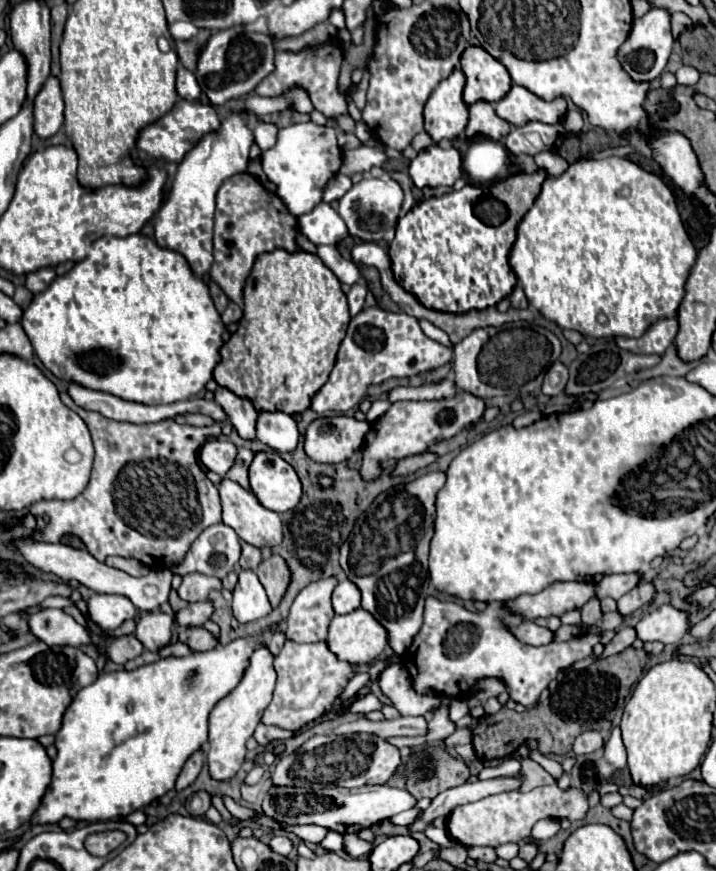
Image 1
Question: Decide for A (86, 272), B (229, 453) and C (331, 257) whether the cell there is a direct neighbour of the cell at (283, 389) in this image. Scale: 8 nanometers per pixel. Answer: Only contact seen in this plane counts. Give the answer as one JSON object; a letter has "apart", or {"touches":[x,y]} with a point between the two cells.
{"A":{"touches":[218,362]},"B":"apart","C":{"touches":[328,268]}}

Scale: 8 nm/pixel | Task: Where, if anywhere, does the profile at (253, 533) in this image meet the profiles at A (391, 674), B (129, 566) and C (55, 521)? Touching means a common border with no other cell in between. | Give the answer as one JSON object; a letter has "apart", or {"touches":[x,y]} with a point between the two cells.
{"A":"apart","B":"apart","C":{"touches":[219,502]}}

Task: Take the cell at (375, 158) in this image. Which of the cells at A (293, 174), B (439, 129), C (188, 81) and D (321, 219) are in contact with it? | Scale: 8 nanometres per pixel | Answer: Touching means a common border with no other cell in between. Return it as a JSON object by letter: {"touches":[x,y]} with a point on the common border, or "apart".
{"A":{"touches":[342,161]},"B":"apart","C":"apart","D":"apart"}

